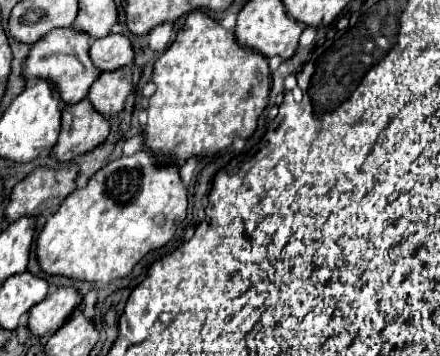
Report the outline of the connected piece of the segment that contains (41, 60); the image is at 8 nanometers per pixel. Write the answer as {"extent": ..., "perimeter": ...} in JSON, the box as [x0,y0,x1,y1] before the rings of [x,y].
{"extent":[21,28,101,104],"perimeter":[[[57,28],[31,46],[31,52],[23,60],[21,76],[27,82],[35,78],[49,80],[51,84],[55,84],[63,104],[77,104],[87,96],[91,84],[101,74],[97,72],[97,68],[93,68],[93,62],[89,60],[89,44],[91,38],[83,32],[77,32],[73,28]]]}

